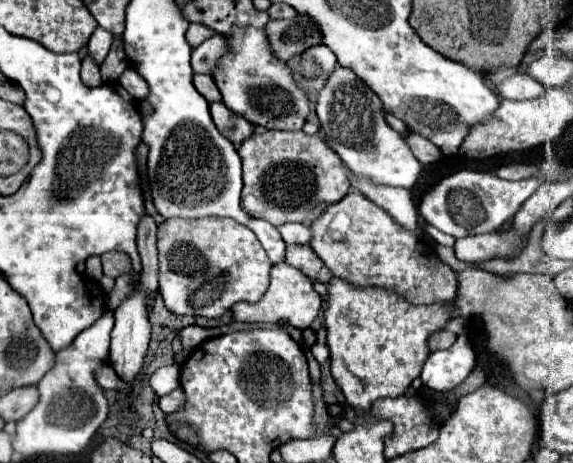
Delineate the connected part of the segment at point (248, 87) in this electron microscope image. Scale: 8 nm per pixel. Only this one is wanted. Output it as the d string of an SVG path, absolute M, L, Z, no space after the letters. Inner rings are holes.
M264 28L234 30L234 34L228 36L228 46L230 54L222 58L214 72L224 104L252 124L260 124L270 130L300 130L310 116L312 104L302 96L286 62L270 54Z

